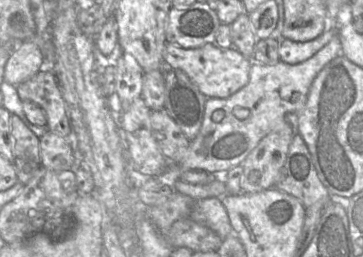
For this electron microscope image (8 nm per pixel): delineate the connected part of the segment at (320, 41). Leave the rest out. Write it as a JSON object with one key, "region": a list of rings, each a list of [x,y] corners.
{"region":[[[329,24],[327,29],[317,38],[306,42],[295,42],[281,39],[279,45],[279,60],[288,64],[299,64],[314,56],[334,36],[336,29]]]}

